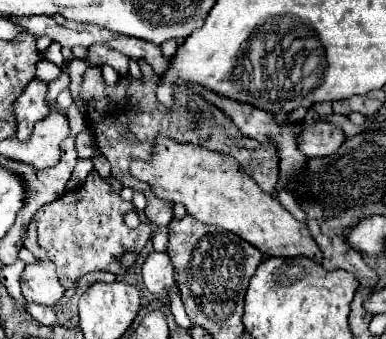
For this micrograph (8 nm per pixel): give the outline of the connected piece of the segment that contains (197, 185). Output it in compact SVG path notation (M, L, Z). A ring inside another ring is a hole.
M158 137L152 161L132 161L130 173L150 183L156 197L182 203L200 223L218 225L244 237L266 257L308 257L322 265L322 251L310 237L306 223L294 219L272 195L264 193L234 157L208 151L200 145L180 145Z

